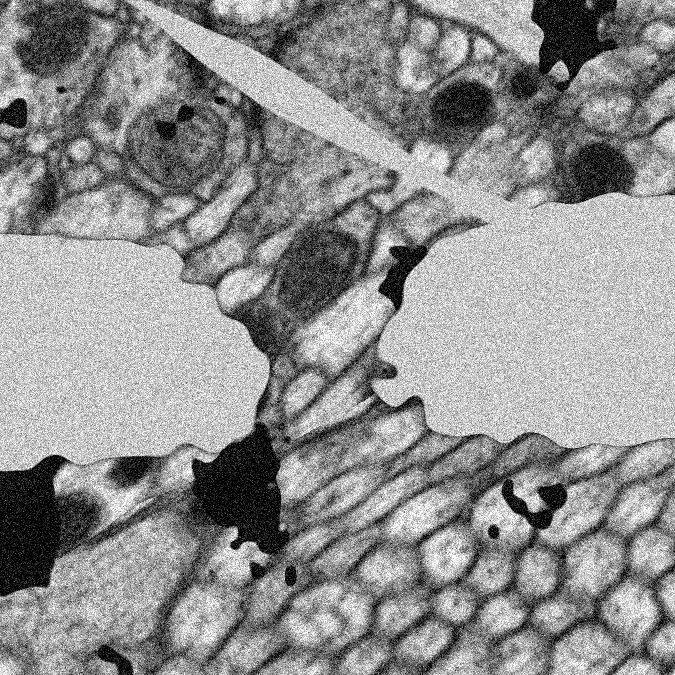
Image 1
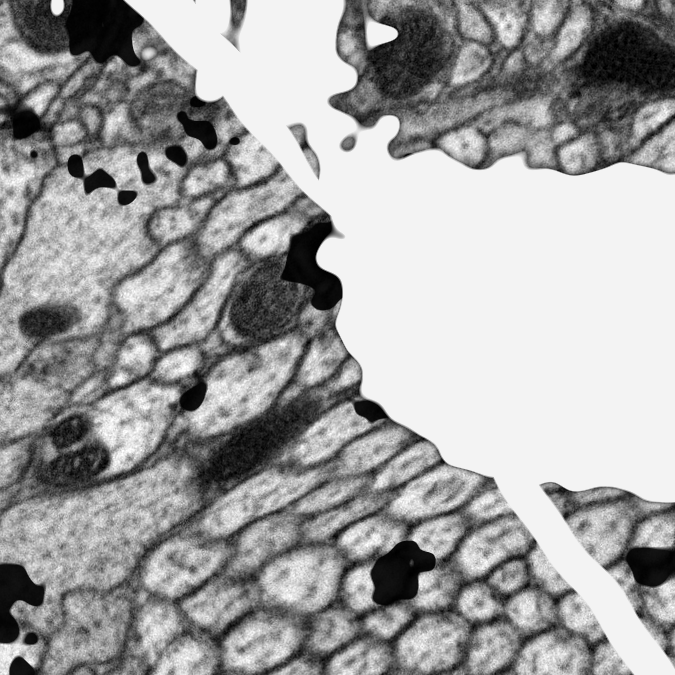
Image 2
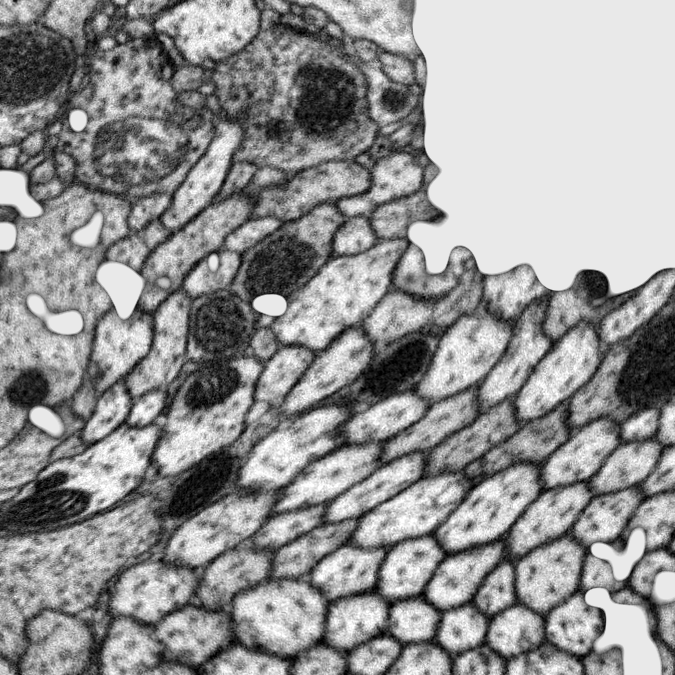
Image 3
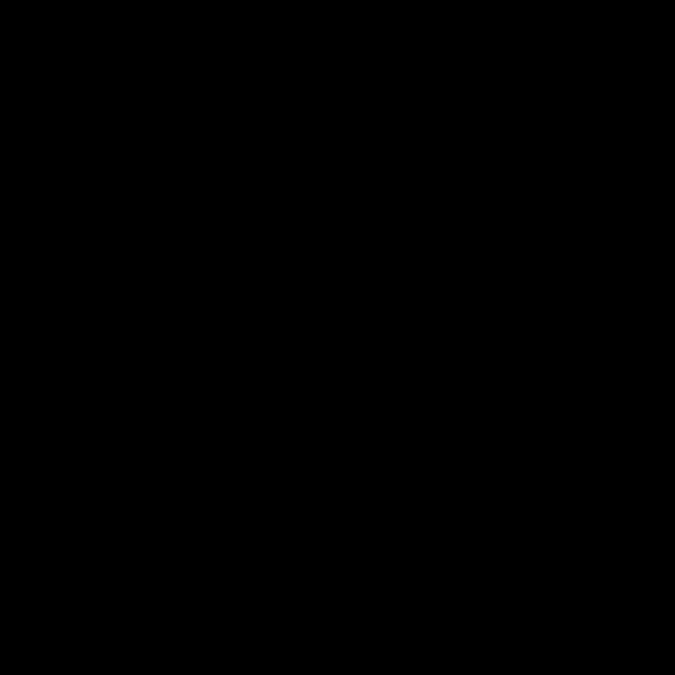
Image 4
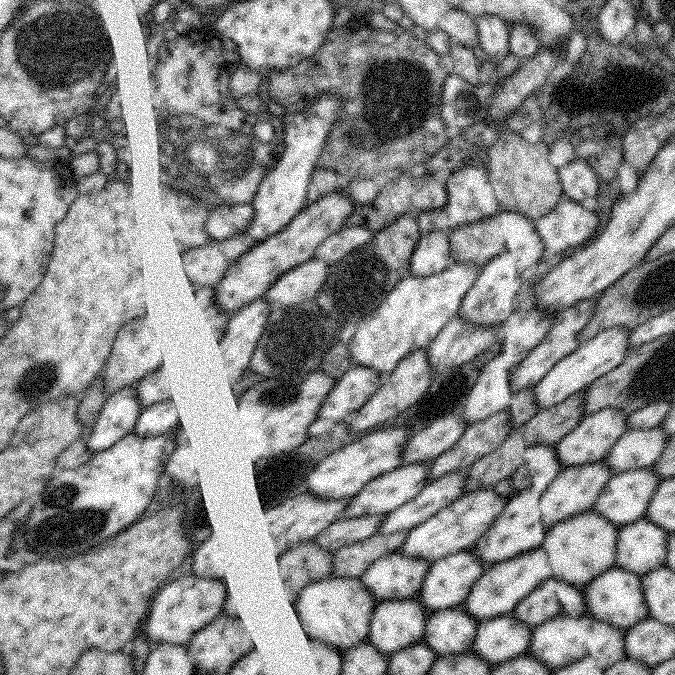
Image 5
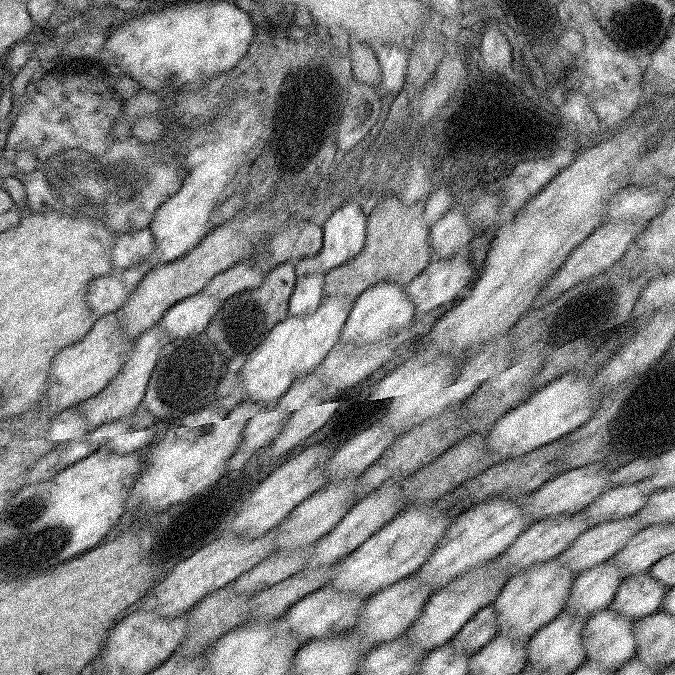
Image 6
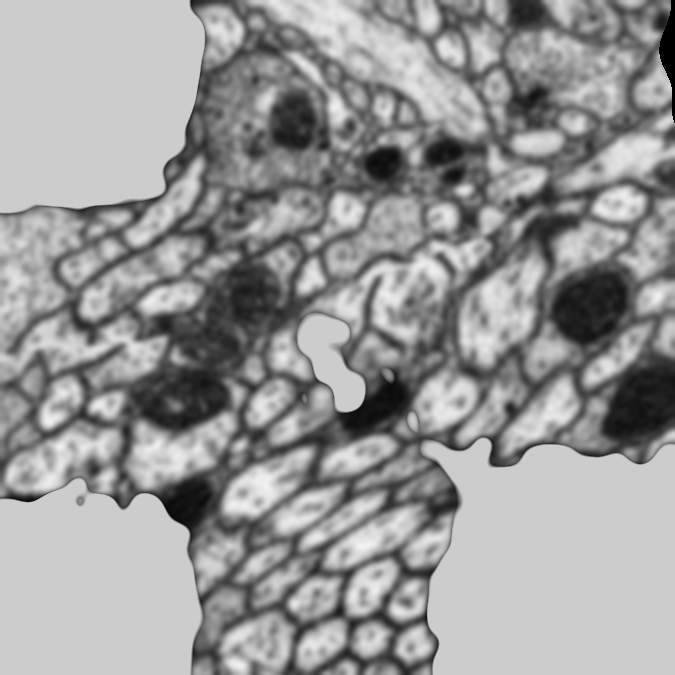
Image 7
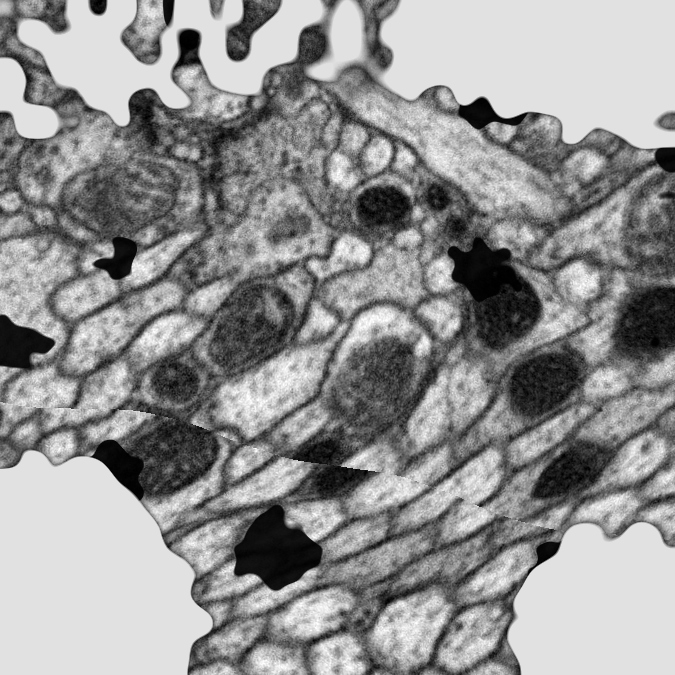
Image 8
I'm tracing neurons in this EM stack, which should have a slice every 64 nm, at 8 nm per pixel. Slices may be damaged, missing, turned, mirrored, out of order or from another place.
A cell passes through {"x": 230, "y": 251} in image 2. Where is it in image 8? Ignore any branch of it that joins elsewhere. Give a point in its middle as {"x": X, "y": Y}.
{"x": 104, "y": 391}

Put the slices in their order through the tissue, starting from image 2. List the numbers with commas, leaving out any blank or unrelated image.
2, 6, 5, 3, 7, 1, 8

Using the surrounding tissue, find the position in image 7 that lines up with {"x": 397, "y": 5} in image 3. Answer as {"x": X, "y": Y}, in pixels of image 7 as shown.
{"x": 362, "y": 31}

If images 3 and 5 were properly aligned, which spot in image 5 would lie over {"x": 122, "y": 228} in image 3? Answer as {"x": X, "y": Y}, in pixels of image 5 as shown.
{"x": 193, "y": 236}

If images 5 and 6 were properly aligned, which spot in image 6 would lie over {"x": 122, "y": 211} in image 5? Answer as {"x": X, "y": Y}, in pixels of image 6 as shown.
{"x": 46, "y": 243}

